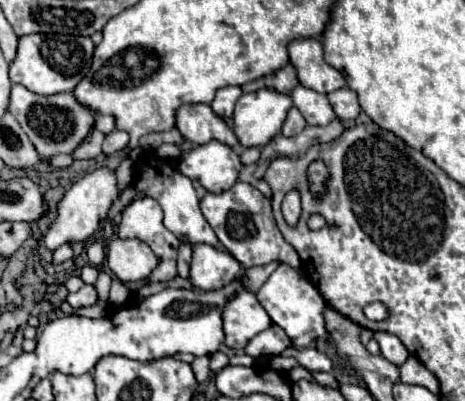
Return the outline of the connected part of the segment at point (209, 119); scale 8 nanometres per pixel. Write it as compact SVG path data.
M183 104L175 112L175 128L193 144L207 144L213 138L227 146L237 144L233 130L211 110L209 104Z

